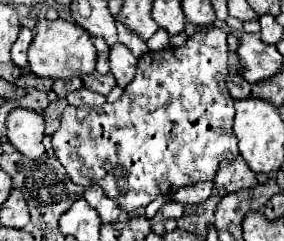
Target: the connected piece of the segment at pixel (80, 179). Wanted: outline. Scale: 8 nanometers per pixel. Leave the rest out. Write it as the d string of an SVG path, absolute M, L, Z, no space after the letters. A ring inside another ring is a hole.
M218 27L200 29L184 47L148 51L138 59L134 81L124 89L120 101L100 107L66 107L60 129L52 135L56 159L66 169L72 183L88 187L100 185L122 211L136 213L160 195L174 195L180 187L200 181L212 181L222 161L238 157L236 135L232 133L234 101L226 89L226 31Z

